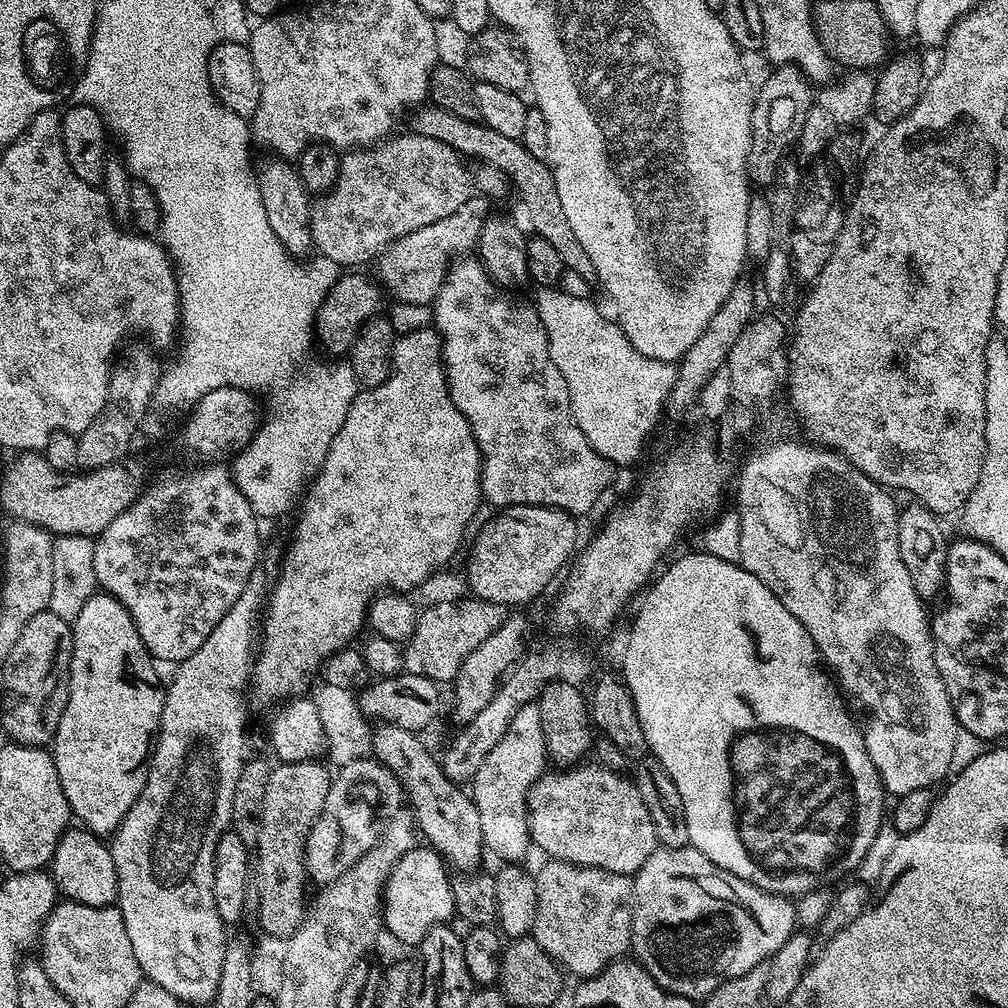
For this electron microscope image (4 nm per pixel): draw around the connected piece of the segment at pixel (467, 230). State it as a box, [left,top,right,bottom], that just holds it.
[374,194,490,305]

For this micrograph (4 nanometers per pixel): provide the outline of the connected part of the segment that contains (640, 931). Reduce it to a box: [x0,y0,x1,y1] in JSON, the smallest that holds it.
[631,846,785,1001]

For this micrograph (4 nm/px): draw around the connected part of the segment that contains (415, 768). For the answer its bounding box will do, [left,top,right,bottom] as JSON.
[371,723,486,874]

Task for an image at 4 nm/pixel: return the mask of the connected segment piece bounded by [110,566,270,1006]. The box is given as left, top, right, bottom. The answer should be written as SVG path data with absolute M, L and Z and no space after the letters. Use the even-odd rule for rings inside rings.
M257 566L250 574L248 585L238 594L238 602L226 610L222 622L210 630L210 638L190 654L190 658L179 661L175 665L176 673L172 681L166 684L164 693L164 705L162 706L162 718L160 719L160 731L156 734L156 743L152 749L152 759L148 766L146 786L142 786L142 794L138 794L138 802L130 806L126 818L116 827L116 831L110 840L112 857L114 858L114 870L118 874L118 890L116 899L122 914L122 922L126 922L126 935L130 937L130 946L134 946L134 958L138 958L138 966L141 973L147 979L158 982L174 994L174 998L180 1000L181 1005L203 1004L208 1006L215 998L219 986L219 978L222 975L223 958L226 955L229 933L218 918L218 906L214 906L214 850L224 833L229 831L232 823L232 807L234 806L234 786L238 782L238 774L242 770L246 759L244 753L244 708L240 705L240 687L249 683L252 675L252 662L254 653L258 647L258 621L262 616L262 609L266 604L266 597L270 591L270 576L263 572L263 567Z

